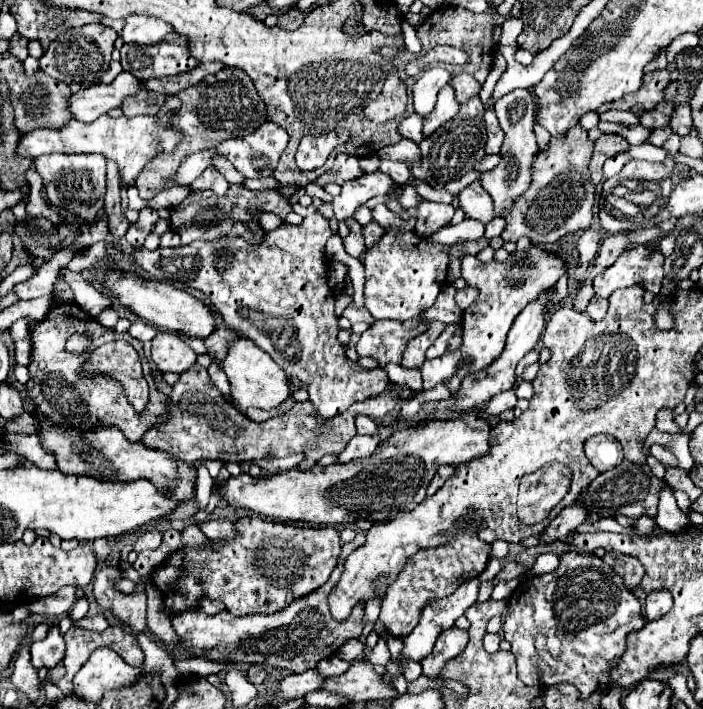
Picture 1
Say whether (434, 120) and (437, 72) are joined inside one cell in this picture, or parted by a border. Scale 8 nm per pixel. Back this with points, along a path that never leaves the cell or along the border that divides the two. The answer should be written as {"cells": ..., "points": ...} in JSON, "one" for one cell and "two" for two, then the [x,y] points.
{"cells":"two","points":[[425,117],[427,117],[433,111],[439,90],[441,90],[441,88],[444,88],[447,84],[450,83]]}

